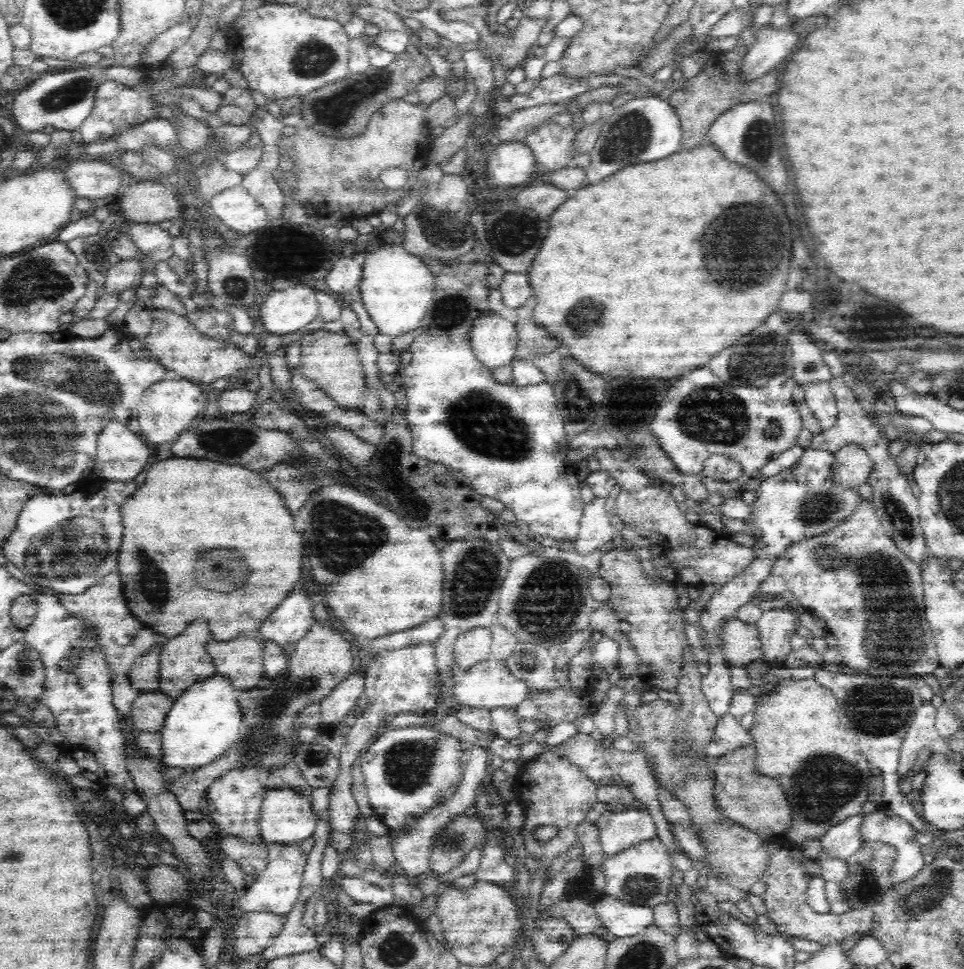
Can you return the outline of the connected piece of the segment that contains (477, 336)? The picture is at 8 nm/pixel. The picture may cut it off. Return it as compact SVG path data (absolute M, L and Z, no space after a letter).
M490 310L474 321L469 331L479 363L491 371L511 365L519 342L515 324Z

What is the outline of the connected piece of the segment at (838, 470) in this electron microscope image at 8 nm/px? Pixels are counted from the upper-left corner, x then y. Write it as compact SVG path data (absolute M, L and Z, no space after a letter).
M847 444L833 455L831 477L836 486L856 489L868 483L873 474L874 465L861 446Z

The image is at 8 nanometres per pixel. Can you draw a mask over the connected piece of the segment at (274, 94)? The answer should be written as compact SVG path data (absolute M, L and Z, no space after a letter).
M265 4L253 11L240 12L227 33L228 50L234 53L236 69L247 80L248 88L260 99L304 97L327 84L340 81L349 74L349 38L344 27L331 18L318 18L301 7L287 4Z

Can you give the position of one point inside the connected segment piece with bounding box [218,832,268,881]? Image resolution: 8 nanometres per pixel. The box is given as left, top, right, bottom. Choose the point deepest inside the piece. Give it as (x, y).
(251, 856)

